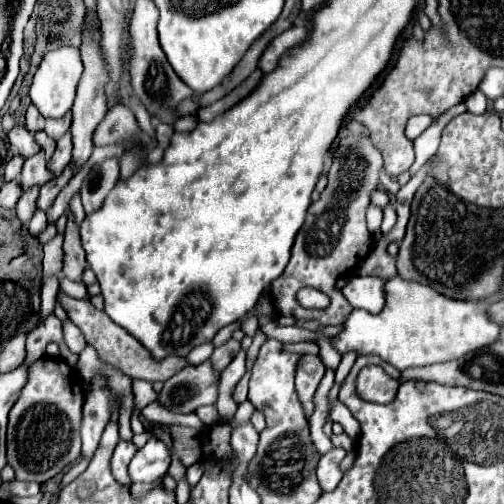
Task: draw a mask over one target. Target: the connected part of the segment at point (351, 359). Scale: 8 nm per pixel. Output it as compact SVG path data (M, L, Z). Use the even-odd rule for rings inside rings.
M349 352L342 356L340 364L335 371L335 382L342 383L345 380L357 357L355 352Z

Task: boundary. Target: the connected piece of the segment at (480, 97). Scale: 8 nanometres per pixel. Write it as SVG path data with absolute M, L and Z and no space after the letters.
M475 90L475 92L465 100L465 104L467 104L467 110L473 112L473 114L483 114L483 112L487 110L487 98L485 98L485 94L483 94L481 90Z

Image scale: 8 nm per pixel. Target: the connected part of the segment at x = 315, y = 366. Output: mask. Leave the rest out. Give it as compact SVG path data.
M301 356L295 370L295 388L307 418L313 414L313 394L325 374L325 366L317 356Z

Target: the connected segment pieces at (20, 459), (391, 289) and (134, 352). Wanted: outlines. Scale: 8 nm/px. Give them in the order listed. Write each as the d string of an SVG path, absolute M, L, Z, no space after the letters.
M43 356L29 366L27 382L21 390L21 396L17 398L15 406L9 412L9 426L7 426L7 464L15 470L17 480L43 484L79 458L79 454L81 454L79 430L81 430L83 400L85 400L83 380L63 358Z
M399 276L389 278L383 290L385 308L379 314L353 310L343 324L343 332L333 338L333 346L341 354L349 350L377 354L395 368L405 370L463 358L473 350L491 346L501 334L501 326L487 316L487 304L483 302L457 302L437 294L431 286L401 280Z
M63 292L57 294L59 296L59 304L65 308L69 320L83 332L87 344L95 346L99 356L113 364L115 368L119 368L121 372L125 372L129 378L141 378L141 380L147 380L147 382L165 382L169 380L175 372L179 372L181 368L187 366L185 358L179 358L179 356L169 356L169 358L163 358L163 360L155 360L143 346L141 342L137 342L133 336L127 334L127 330L123 330L121 326L117 326L113 320L109 320L109 316L103 312L103 310L97 310L89 300L85 298L71 298Z

